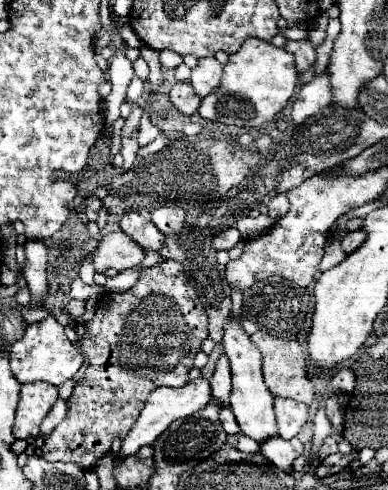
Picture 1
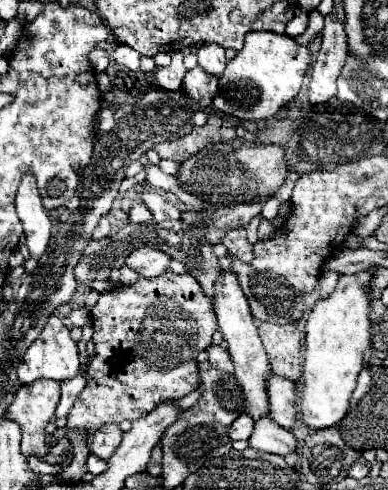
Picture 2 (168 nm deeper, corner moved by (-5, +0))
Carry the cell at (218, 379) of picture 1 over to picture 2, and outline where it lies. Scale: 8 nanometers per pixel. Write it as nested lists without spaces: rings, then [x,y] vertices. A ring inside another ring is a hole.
[[[209,346],[207,354],[209,354],[211,368],[215,368],[215,370],[219,370],[223,374],[233,374],[233,362],[231,362],[231,356],[229,356],[229,352],[225,348]]]

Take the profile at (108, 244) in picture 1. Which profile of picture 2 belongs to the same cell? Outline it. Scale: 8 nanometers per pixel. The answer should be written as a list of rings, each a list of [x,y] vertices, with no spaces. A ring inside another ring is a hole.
[[[149,246],[137,248],[125,258],[125,266],[135,270],[143,278],[155,278],[163,274],[165,270],[169,270],[169,262],[171,258],[165,252],[149,248]]]

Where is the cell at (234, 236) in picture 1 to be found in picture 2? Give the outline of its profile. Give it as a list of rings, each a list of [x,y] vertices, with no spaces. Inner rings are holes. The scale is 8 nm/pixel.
[[[237,238],[235,242],[229,242],[229,254],[243,260],[243,262],[251,262],[251,250],[249,244],[243,238]]]

